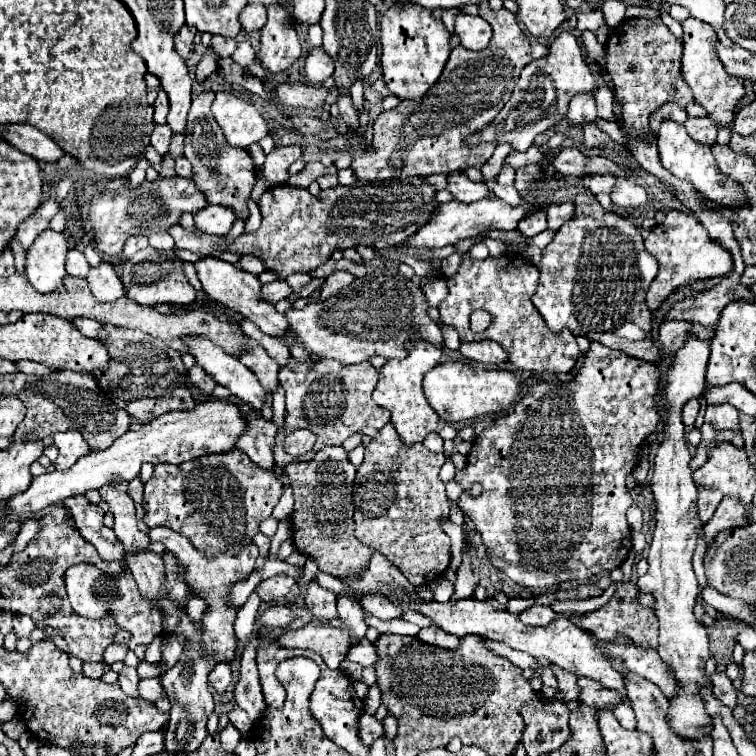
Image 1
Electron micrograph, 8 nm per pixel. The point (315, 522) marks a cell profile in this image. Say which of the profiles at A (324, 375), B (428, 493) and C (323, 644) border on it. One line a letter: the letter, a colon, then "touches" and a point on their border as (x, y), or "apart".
A: touches (296, 462)
B: touches (353, 515)
C: apart

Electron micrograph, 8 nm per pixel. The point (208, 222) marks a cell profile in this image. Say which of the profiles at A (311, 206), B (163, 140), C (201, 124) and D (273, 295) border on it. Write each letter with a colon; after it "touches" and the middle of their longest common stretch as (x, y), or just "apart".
A: touches (209, 233)
B: apart
C: touches (226, 207)
D: apart

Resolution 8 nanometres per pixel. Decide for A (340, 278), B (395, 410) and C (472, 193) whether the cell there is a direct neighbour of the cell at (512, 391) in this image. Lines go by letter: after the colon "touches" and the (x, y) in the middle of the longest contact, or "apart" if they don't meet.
A: apart
B: touches (425, 395)
C: apart

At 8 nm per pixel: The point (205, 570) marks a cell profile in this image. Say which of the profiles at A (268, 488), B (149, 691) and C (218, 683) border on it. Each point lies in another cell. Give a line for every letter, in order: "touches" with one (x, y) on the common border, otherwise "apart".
A: touches (195, 547)
B: touches (161, 684)
C: touches (213, 668)

